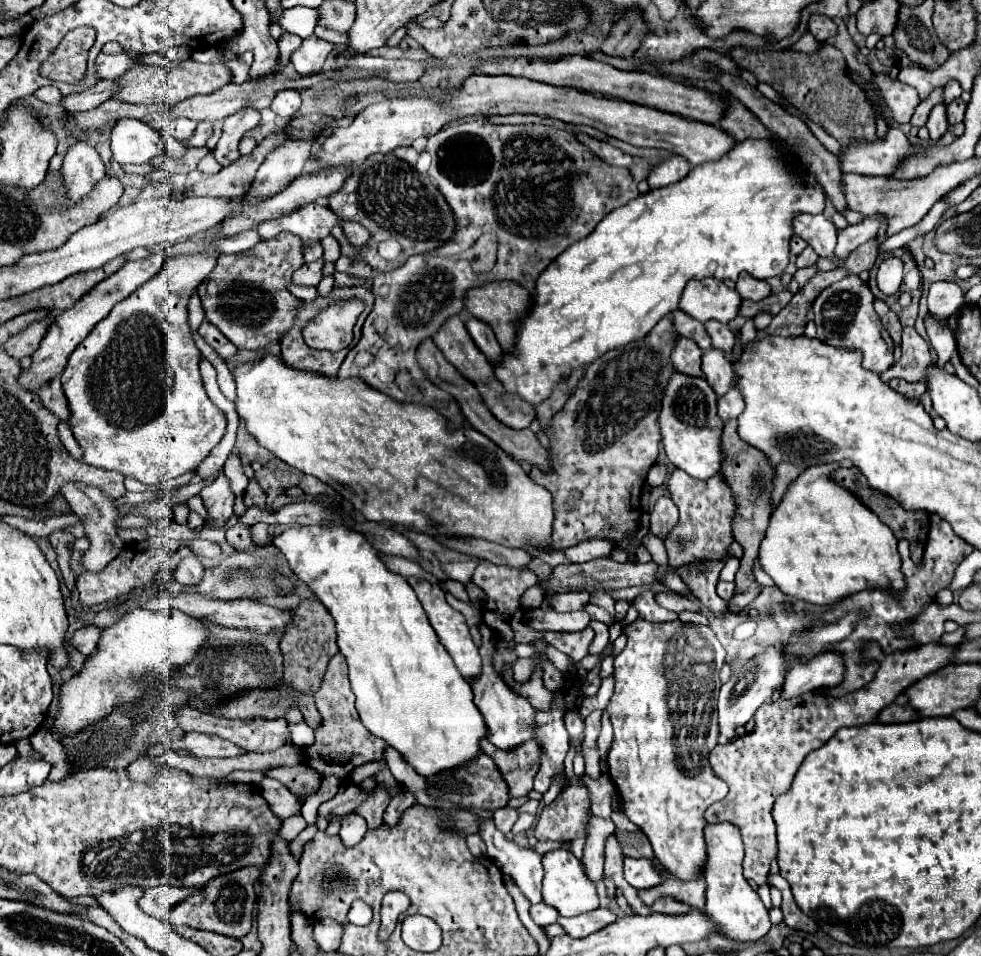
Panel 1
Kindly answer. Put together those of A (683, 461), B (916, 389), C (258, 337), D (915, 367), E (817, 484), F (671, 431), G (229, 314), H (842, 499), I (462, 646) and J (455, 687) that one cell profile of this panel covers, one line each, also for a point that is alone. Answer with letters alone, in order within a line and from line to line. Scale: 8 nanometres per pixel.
A F
B
C G
D
E H
I
J

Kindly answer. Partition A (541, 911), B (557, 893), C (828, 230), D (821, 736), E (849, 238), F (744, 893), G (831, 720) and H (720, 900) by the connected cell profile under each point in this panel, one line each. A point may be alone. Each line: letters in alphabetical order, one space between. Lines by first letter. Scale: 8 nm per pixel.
A
B
C
D G
E
F H

